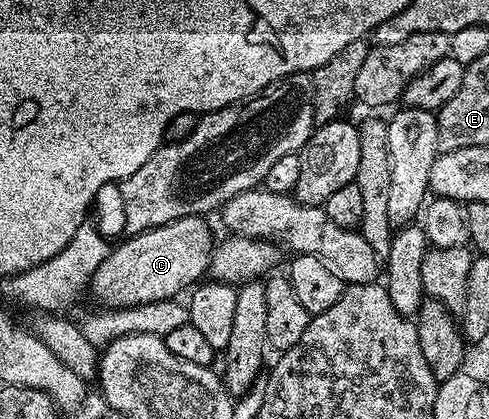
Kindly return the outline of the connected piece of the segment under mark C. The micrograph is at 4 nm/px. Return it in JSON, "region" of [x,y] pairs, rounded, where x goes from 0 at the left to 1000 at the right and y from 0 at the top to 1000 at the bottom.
{"region":[[[417,516],[376,518],[333,542],[258,563],[249,585],[233,582],[225,592],[194,647],[186,699],[223,737],[266,737],[319,718],[350,718],[370,704],[362,699],[376,702],[421,659],[427,621],[436,613],[440,573],[419,527],[425,525]]]}

